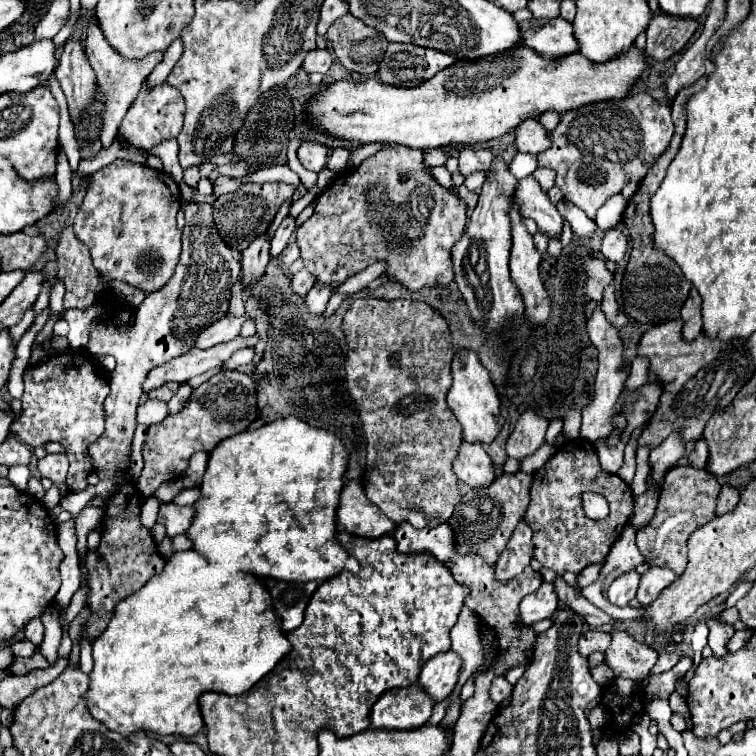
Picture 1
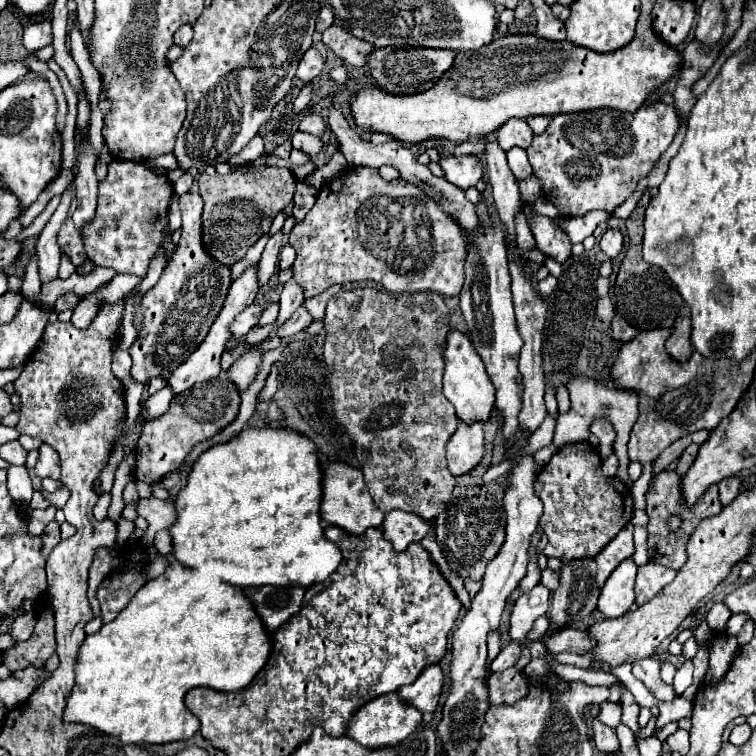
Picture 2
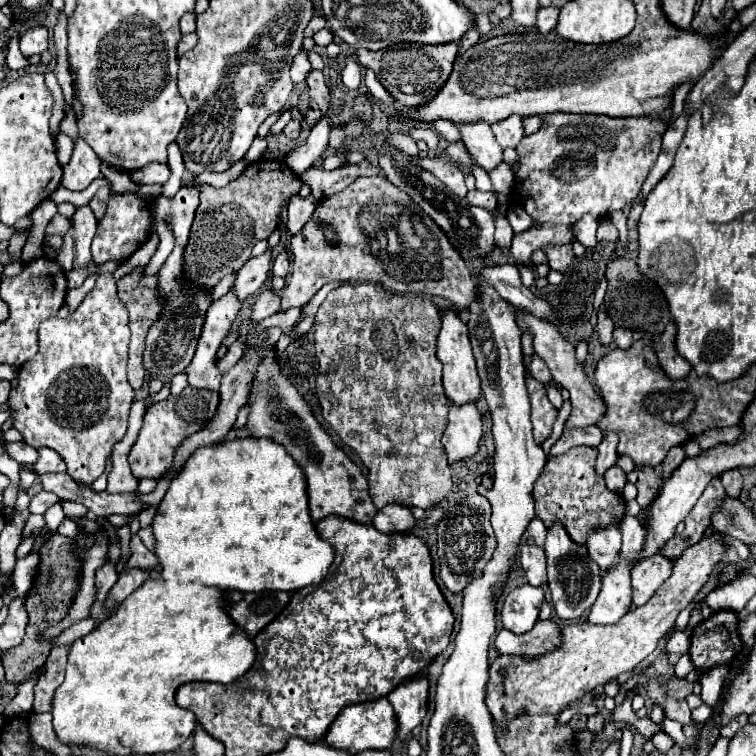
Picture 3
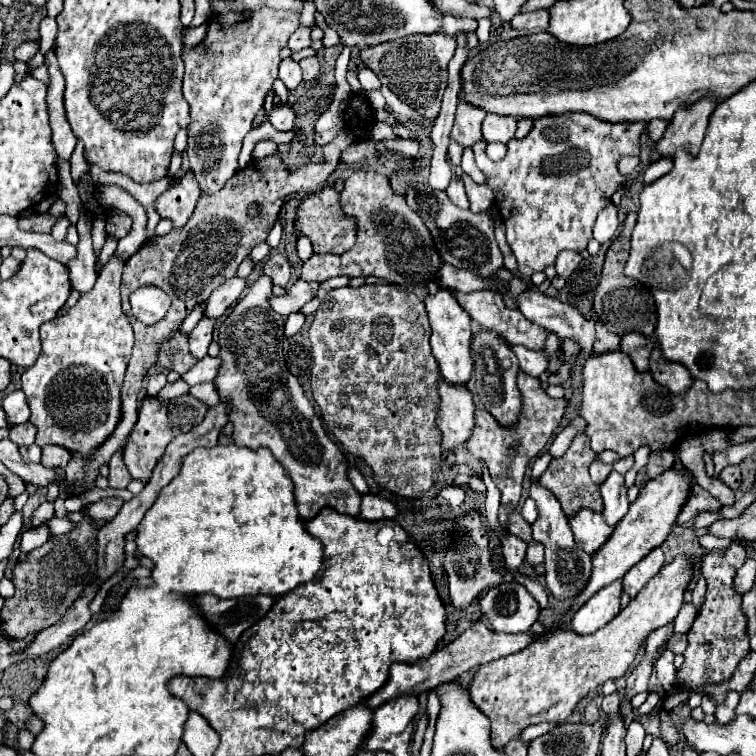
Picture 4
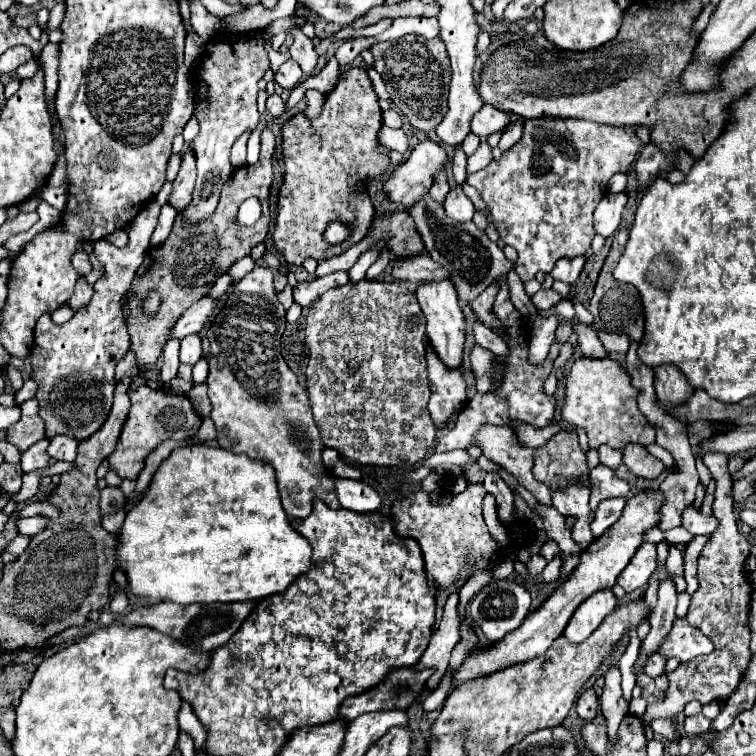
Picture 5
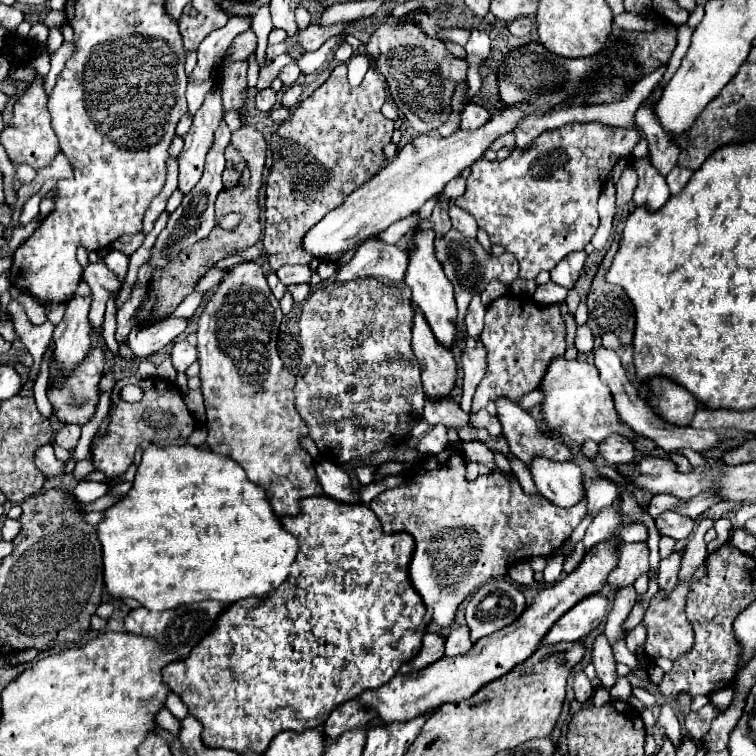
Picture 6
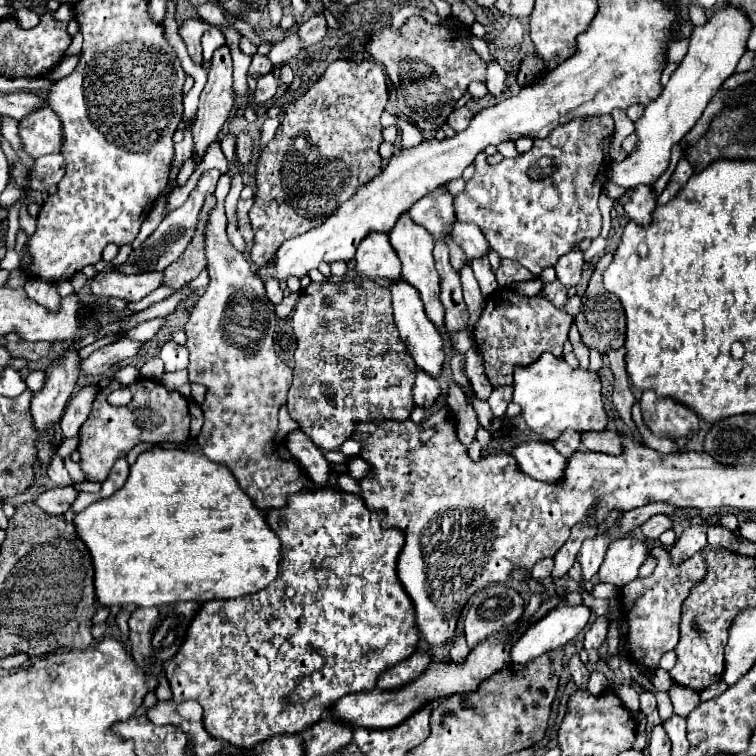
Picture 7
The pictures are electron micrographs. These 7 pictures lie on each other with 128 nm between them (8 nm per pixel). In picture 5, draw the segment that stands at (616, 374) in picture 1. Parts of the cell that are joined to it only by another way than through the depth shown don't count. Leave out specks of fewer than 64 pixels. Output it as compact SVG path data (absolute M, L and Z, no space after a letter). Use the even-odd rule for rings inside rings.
M598 464L592 472L590 472L590 508L596 510L596 506L606 500L606 498L614 498L614 496L626 496L630 486L628 482L620 480L614 476L612 468Z

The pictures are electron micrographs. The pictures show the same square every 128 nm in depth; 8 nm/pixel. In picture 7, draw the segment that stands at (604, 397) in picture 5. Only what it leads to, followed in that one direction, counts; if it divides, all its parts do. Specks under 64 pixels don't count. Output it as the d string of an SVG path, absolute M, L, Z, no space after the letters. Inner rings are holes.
M546 352L528 368L514 370L514 396L512 402L520 404L522 418L528 428L544 440L556 440L566 428L576 432L604 430L608 414L602 402L602 384L596 374L582 368L570 368L564 358Z

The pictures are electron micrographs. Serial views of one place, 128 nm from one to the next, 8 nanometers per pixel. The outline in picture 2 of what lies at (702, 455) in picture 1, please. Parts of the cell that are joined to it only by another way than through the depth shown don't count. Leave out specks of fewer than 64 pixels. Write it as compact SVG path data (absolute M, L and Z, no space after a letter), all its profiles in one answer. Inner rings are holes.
M692 444L692 446L688 446L688 448L682 452L682 456L680 456L678 462L676 462L676 474L682 476L682 474L690 468L690 464L694 462L694 458L696 458L696 454L698 454L698 448L700 448L700 446Z

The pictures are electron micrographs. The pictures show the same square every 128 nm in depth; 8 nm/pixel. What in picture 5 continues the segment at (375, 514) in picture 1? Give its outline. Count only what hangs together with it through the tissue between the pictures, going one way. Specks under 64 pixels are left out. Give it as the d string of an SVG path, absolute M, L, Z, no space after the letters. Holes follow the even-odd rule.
M254 266L250 274L232 284L230 296L224 306L216 314L206 338L210 340L208 360L208 398L212 402L214 426L218 430L218 446L232 450L234 454L246 454L248 458L256 458L272 464L276 472L276 482L282 498L284 512L290 518L306 518L312 510L312 500L320 498L330 508L338 508L338 498L334 492L332 474L326 470L322 462L322 442L318 428L314 424L306 390L298 384L296 374L286 366L280 354L280 338L286 326L286 310L276 298L276 290L272 284L272 270L266 266Z

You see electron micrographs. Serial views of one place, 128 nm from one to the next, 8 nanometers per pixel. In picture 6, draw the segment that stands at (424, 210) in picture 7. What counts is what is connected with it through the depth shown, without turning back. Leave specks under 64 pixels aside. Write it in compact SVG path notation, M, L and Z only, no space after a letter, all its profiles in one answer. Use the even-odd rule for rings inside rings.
M414 212L412 216L406 216L404 220L400 220L400 222L392 224L386 232L382 232L382 234L380 234L380 238L382 238L384 242L388 242L388 244L396 244L396 242L406 234L406 232L410 232L412 228L418 228L418 226L420 226L420 222L422 222L420 214L418 214L418 212Z

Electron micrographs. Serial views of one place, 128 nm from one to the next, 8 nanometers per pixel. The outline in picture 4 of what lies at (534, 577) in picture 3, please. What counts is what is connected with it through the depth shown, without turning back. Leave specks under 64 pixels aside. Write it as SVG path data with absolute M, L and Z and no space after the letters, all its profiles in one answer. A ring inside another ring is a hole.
M508 512L508 532L520 536L526 542L532 540L532 536L530 536L530 524L518 512Z

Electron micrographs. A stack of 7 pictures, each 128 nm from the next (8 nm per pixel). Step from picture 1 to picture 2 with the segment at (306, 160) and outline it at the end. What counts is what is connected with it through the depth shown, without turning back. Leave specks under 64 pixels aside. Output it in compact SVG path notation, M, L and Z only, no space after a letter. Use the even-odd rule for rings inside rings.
M296 130L296 132L292 134L292 146L298 148L298 150L302 150L302 152L306 152L306 154L314 160L314 156L316 156L316 154L320 152L320 148L322 148L322 140L316 138L316 136L312 136L312 134L306 134L306 132Z

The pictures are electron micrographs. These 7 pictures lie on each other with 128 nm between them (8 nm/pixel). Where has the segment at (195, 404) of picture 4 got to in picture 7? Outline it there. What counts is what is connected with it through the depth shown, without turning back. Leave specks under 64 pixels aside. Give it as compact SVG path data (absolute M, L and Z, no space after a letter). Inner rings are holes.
M142 378L142 390L132 386L132 402L126 406L110 406L106 402L108 392L120 388L118 382L110 382L98 398L90 418L80 428L80 468L90 482L104 482L116 458L126 456L138 442L174 442L182 444L190 438L190 416L188 402L180 392L166 390L160 382Z

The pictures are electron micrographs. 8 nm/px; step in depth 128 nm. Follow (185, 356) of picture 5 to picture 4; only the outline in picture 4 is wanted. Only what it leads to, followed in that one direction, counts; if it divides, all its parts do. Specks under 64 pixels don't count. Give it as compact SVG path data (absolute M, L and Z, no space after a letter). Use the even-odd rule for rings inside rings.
M202 318L196 328L190 332L190 338L188 338L188 346L190 346L190 352L194 358L202 360L208 352L208 346L212 342L212 328L214 328L214 320L208 320L208 318Z

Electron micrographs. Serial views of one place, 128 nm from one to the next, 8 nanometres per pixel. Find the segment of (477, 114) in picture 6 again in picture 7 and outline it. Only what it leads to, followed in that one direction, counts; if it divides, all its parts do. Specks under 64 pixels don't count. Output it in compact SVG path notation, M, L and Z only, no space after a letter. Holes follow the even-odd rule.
M462 106L462 108L456 108L456 110L448 116L446 124L448 124L450 128L454 128L456 132L460 132L460 130L464 130L464 128L468 126L468 122L470 122L472 116L474 116L474 114L472 114L466 106Z

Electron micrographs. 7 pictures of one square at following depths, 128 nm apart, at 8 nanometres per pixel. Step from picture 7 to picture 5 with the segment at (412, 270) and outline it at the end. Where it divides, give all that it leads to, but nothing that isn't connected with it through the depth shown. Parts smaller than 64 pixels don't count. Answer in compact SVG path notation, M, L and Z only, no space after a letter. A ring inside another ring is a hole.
M440 280L440 282L432 282L432 284L418 284L416 298L418 298L424 318L426 318L426 336L430 340L432 348L436 350L436 354L448 368L460 368L466 326L464 326L464 316L458 306L458 298L456 298L456 290L454 290L452 282Z

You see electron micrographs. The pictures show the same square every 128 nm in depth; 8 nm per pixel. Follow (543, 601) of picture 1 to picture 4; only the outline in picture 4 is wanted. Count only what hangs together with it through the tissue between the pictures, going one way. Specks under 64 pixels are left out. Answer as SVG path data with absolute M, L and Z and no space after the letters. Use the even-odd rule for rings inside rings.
M508 582L490 588L480 600L480 610L494 632L518 634L532 628L540 606L522 584Z

